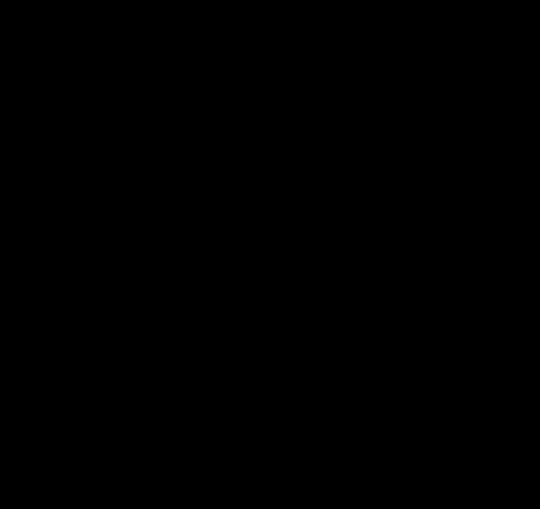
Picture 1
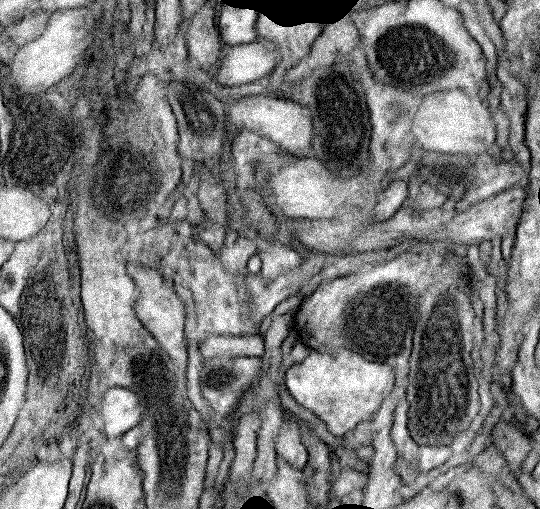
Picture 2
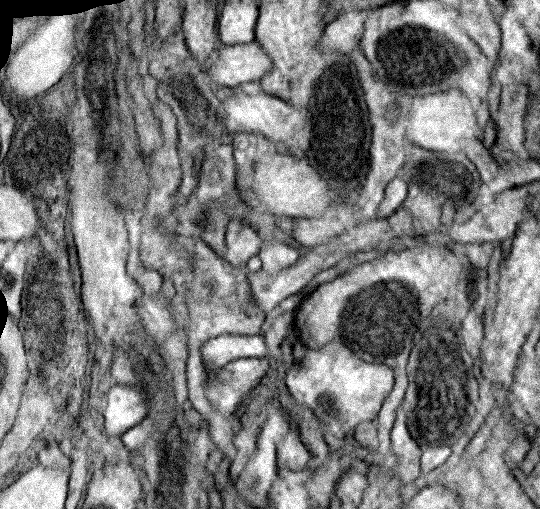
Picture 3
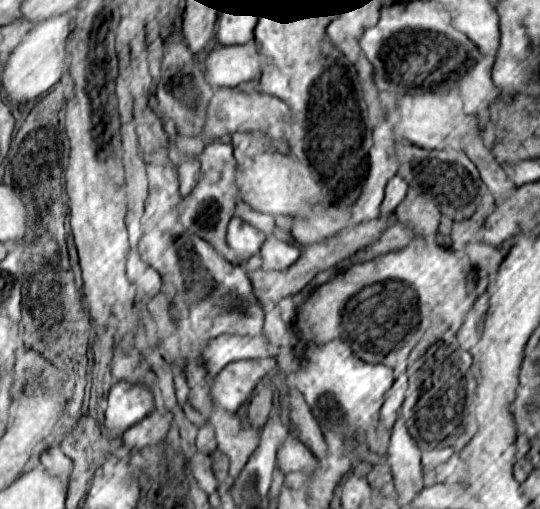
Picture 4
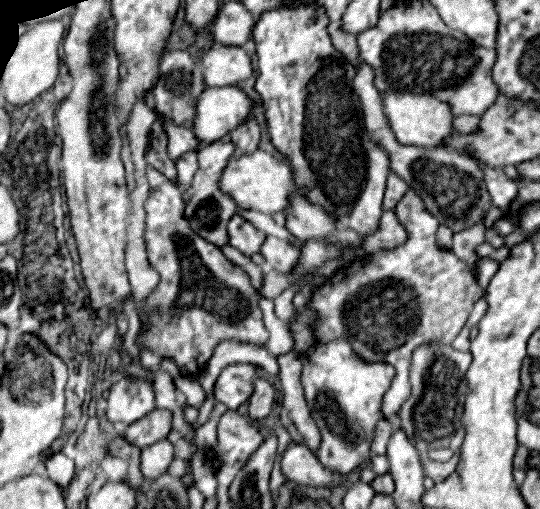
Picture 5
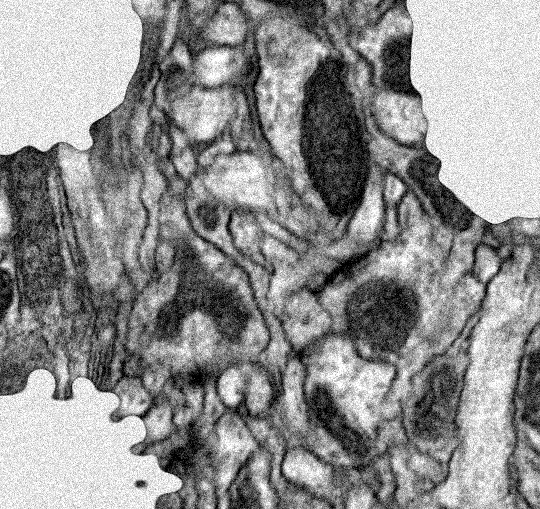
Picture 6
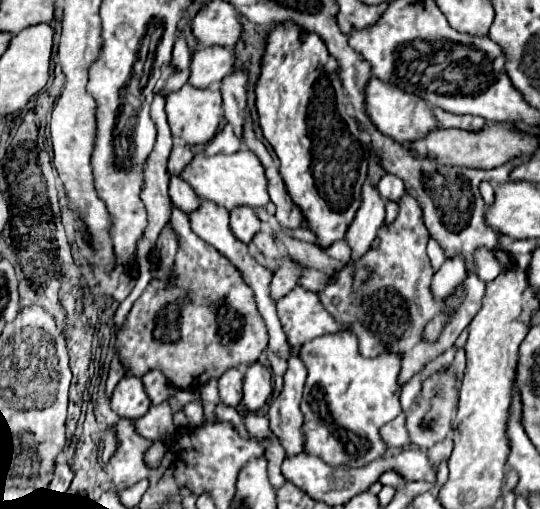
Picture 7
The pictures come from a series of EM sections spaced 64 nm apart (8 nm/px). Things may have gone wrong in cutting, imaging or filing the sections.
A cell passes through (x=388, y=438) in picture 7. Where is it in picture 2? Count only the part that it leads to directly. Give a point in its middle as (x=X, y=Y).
(x=360, y=436)

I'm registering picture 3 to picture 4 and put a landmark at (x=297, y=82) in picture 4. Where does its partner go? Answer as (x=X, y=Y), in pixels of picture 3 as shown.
(x=297, y=82)

